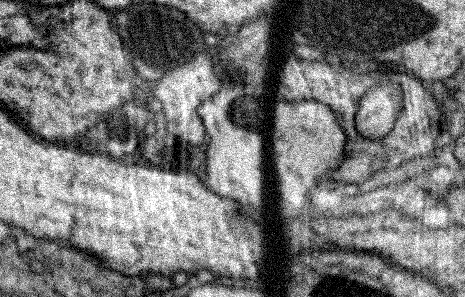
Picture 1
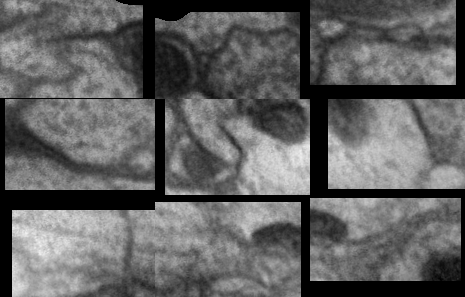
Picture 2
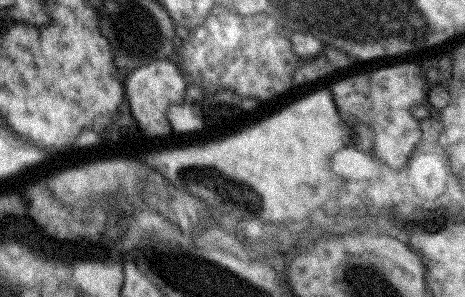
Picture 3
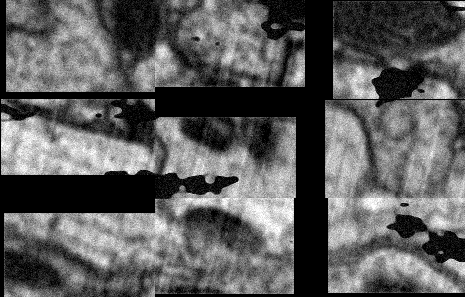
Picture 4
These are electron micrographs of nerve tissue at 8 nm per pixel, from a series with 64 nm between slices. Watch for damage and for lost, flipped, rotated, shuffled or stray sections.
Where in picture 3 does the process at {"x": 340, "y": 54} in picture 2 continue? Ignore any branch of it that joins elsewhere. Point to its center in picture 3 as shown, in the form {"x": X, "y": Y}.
{"x": 377, "y": 82}

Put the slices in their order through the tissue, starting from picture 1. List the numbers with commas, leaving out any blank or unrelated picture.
1, 4, 2, 3

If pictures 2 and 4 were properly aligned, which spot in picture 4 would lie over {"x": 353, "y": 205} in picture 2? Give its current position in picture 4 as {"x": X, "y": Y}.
{"x": 278, "y": 220}

